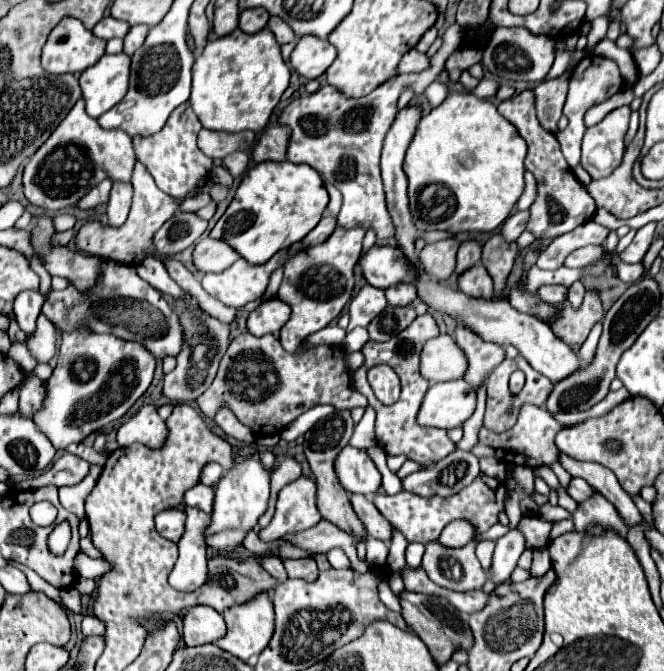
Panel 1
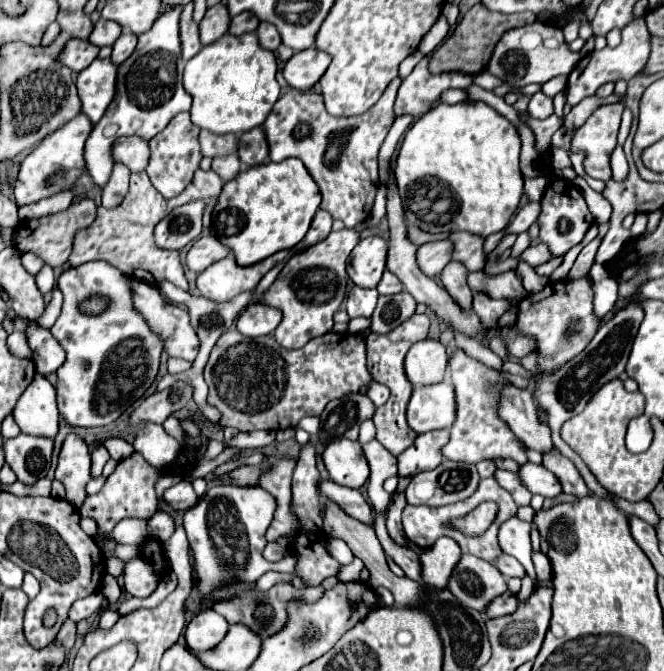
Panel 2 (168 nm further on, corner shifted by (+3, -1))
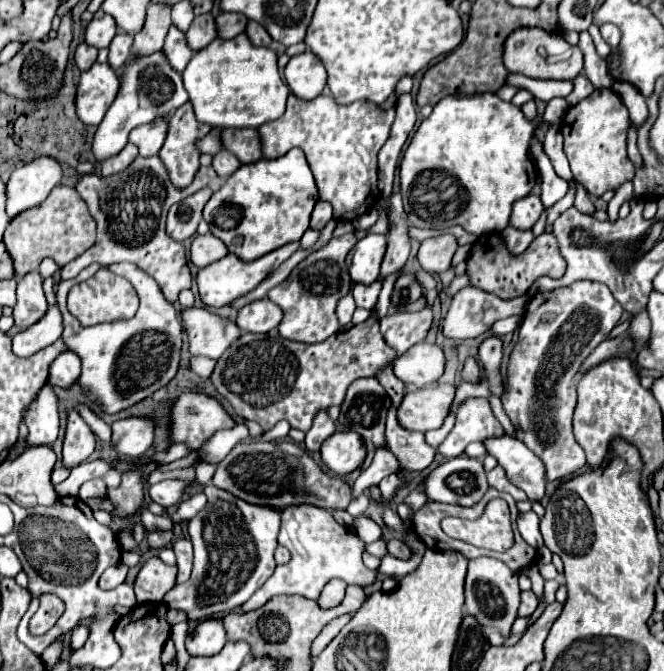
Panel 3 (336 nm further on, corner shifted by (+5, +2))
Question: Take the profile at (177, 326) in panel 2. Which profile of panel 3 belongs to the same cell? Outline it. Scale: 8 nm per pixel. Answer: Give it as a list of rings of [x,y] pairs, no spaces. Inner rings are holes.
[[[199,307],[183,309],[181,321],[189,341],[189,353],[209,359],[219,359],[241,333],[233,321]]]

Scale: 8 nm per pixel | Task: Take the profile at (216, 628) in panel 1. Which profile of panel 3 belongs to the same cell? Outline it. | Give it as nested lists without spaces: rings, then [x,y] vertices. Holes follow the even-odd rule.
[[[205,619],[199,621],[197,627],[187,635],[185,639],[185,647],[189,651],[189,655],[215,655],[223,649],[223,645],[227,643],[227,633],[225,627],[219,619]]]

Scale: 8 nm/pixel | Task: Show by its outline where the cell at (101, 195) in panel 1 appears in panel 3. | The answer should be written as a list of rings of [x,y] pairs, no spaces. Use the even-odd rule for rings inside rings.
[[[163,51],[151,53],[151,57],[141,59],[129,57],[119,69],[119,79],[119,93],[93,137],[93,155],[99,163],[107,157],[115,157],[127,145],[127,135],[131,129],[157,121],[159,117],[167,117],[171,111],[179,109],[179,105],[189,101],[181,75],[175,73],[175,69],[171,69],[171,63],[167,61],[167,57],[163,57]]]

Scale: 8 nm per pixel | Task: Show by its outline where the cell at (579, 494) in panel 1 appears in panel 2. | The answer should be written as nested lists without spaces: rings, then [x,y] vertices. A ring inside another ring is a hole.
[[[525,462],[519,466],[519,480],[531,494],[541,494],[545,498],[555,498],[561,492],[553,472],[545,470],[541,464]]]

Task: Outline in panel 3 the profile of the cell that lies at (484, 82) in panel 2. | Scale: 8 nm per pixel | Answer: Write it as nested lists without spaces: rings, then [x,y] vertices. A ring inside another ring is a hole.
[[[509,75],[505,85],[523,87],[533,93],[533,97],[549,101],[553,97],[567,97],[571,93],[571,81],[541,81],[541,79],[529,79],[525,75]]]

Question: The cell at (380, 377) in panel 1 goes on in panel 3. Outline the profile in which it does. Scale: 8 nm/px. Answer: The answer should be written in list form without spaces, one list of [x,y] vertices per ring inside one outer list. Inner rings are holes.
[[[371,315],[367,321],[353,325],[351,329],[343,329],[337,335],[331,335],[327,341],[311,343],[311,345],[283,339],[277,335],[275,329],[265,335],[241,333],[239,341],[235,341],[235,345],[229,345],[229,349],[223,353],[223,357],[217,359],[217,365],[215,365],[215,361],[211,361],[207,357],[191,357],[189,369],[203,379],[207,379],[211,375],[211,383],[213,383],[217,395],[221,397],[221,401],[227,403],[235,415],[257,421],[265,431],[271,429],[281,419],[289,421],[291,427],[295,427],[295,429],[309,431],[309,427],[311,427],[309,423],[313,423],[315,413],[319,413],[321,409],[331,407],[331,405],[341,405],[349,383],[353,383],[359,377],[373,377],[375,371],[387,363],[387,359],[389,359],[389,347],[385,345],[385,341],[379,333],[379,319],[375,315]]]

